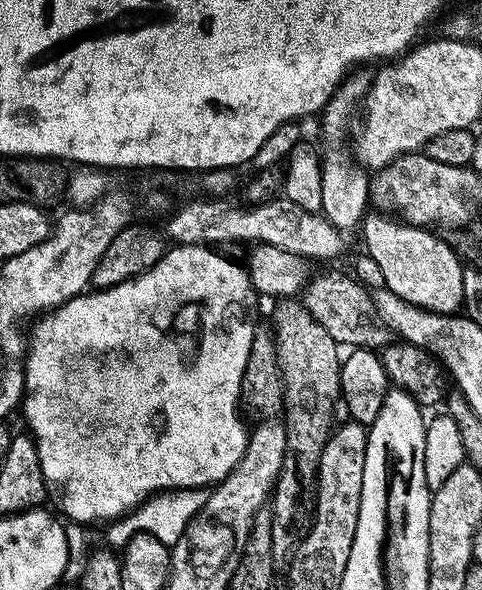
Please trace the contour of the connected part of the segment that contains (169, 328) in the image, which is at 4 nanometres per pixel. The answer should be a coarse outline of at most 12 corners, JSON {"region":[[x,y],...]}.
{"region":[[173,245],[31,327],[22,411],[76,524],[215,487],[258,295]]}

